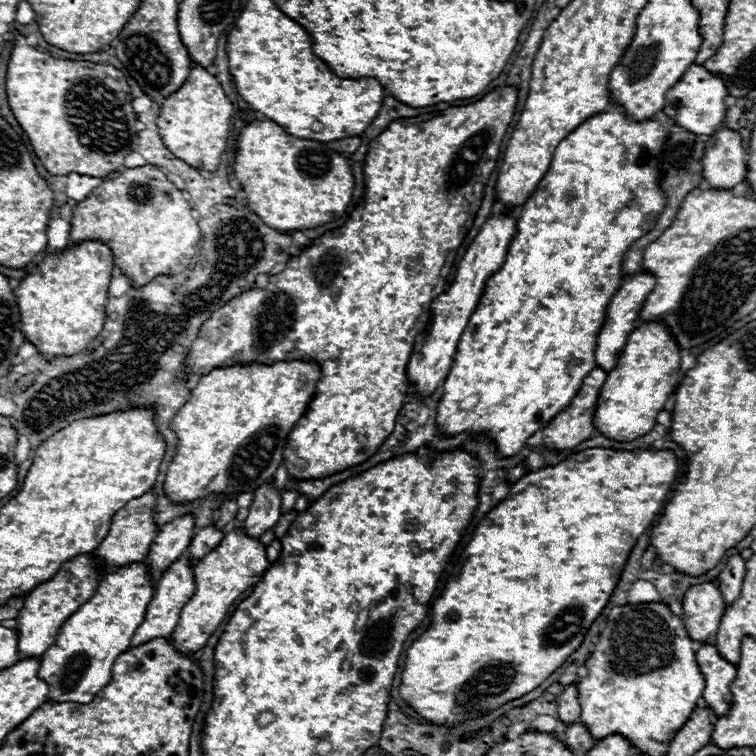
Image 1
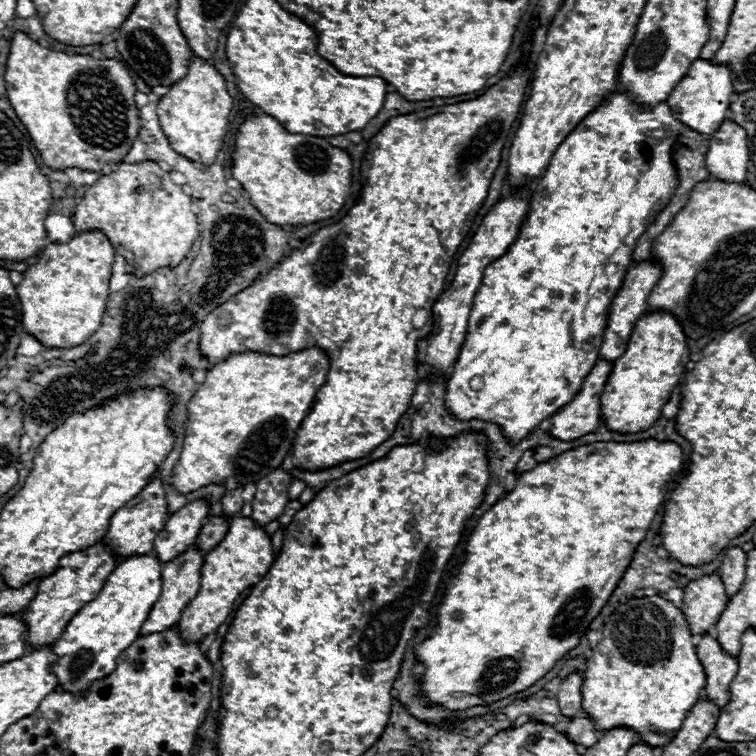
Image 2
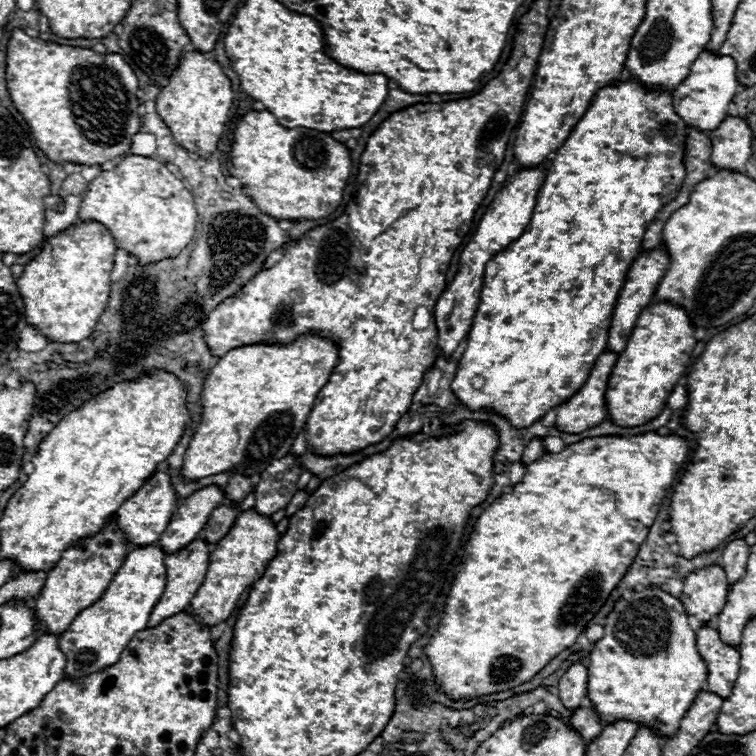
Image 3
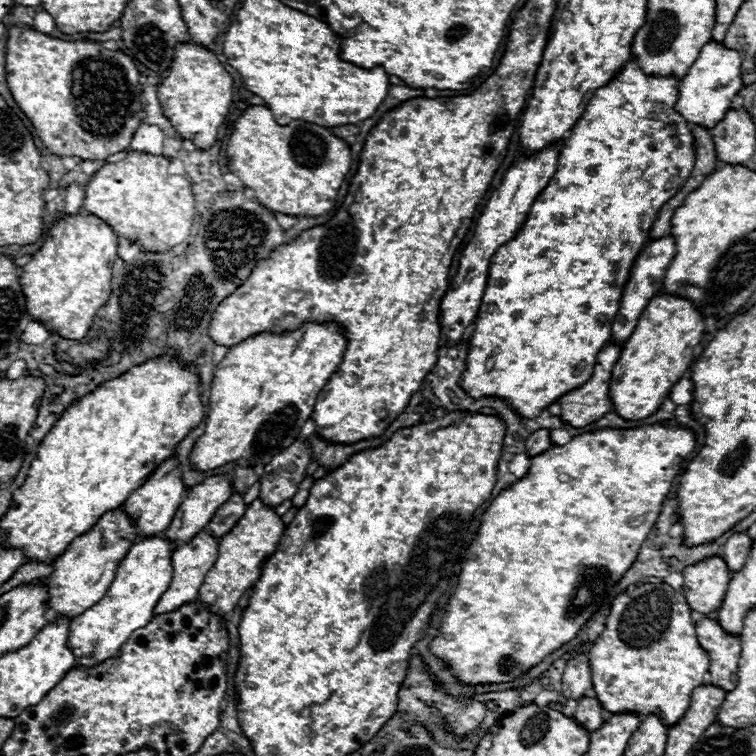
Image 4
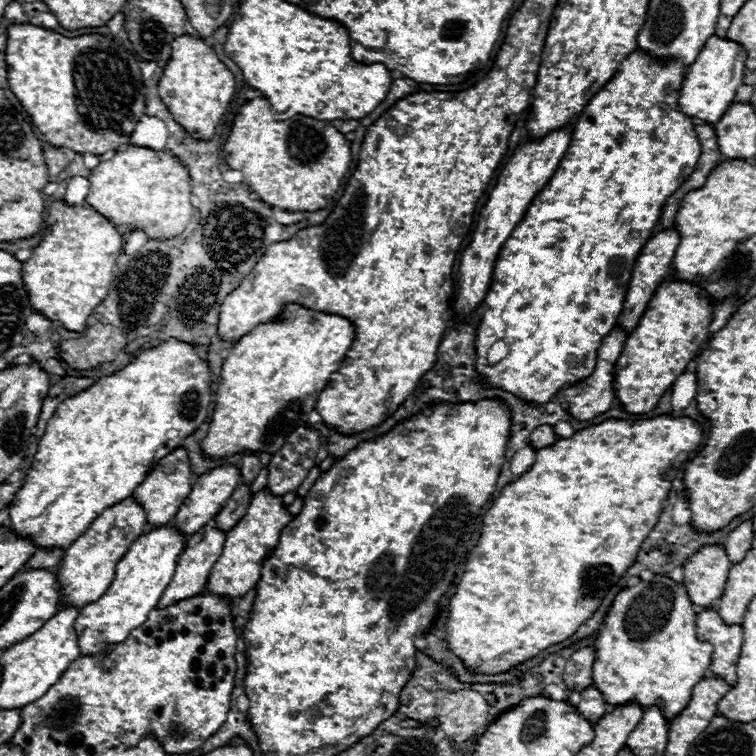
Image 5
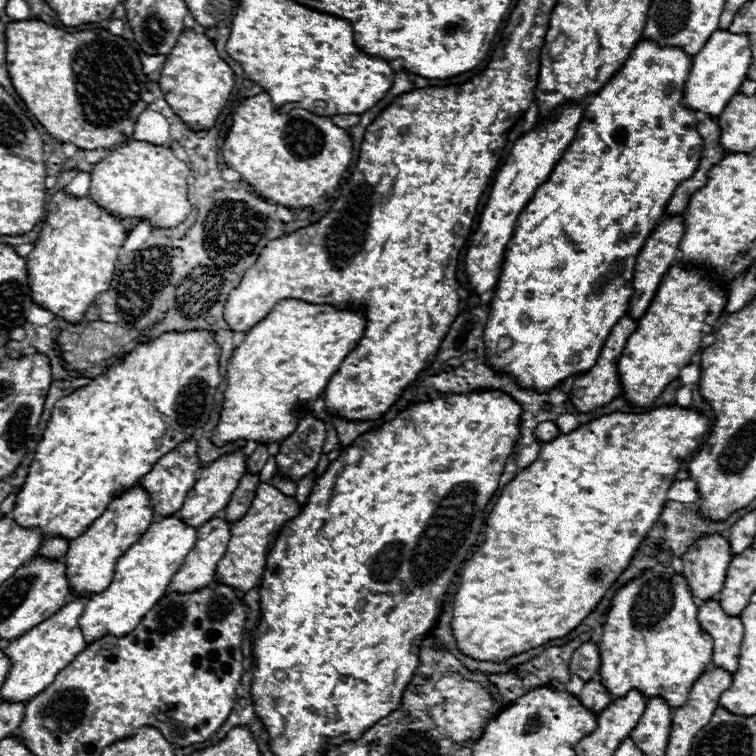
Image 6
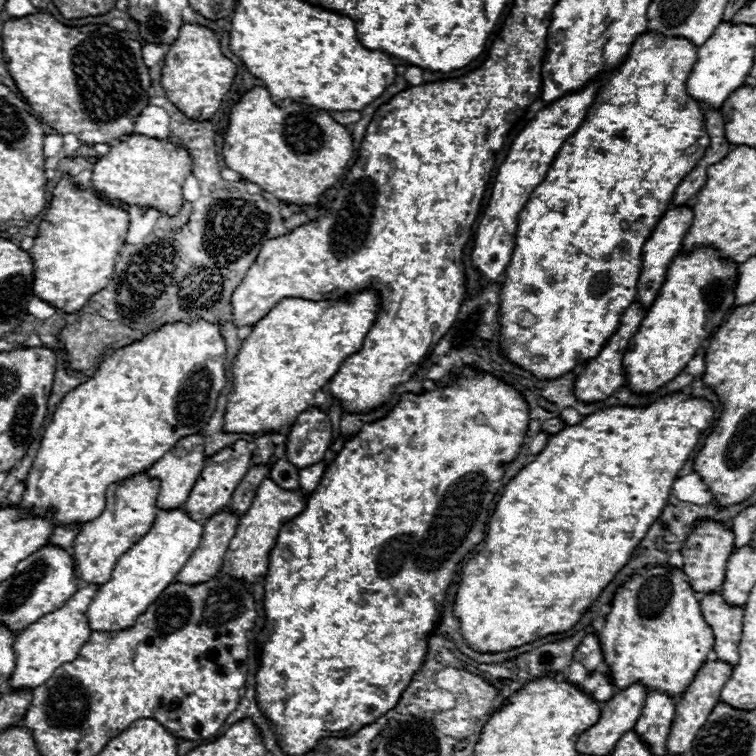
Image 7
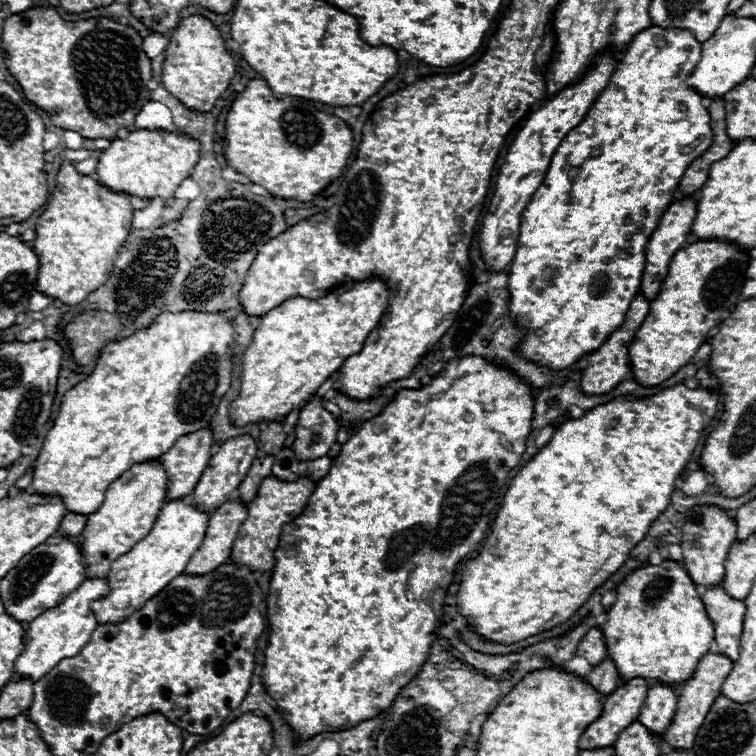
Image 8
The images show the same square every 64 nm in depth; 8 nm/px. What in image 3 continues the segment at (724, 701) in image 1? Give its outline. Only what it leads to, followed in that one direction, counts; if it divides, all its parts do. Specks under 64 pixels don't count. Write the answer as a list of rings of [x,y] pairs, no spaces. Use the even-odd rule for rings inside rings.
[[[710,626],[698,628],[696,634],[698,634],[698,652],[708,666],[708,690],[726,700],[738,676],[740,654],[736,648],[726,646],[720,640],[718,632]]]

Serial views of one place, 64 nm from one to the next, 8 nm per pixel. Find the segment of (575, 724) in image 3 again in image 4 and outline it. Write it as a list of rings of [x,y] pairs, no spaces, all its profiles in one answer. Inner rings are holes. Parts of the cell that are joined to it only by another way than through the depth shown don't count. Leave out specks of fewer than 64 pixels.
[[[584,696],[584,700],[578,702],[578,708],[574,712],[574,720],[582,728],[586,728],[590,734],[604,724],[604,718],[606,718],[606,712],[600,708],[596,698],[586,698]]]

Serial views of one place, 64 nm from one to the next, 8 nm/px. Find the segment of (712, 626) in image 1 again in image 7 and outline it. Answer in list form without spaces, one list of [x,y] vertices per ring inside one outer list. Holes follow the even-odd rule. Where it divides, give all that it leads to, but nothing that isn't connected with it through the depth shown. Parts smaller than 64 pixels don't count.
[[[700,522],[698,528],[688,536],[688,542],[684,544],[682,556],[684,556],[684,574],[688,576],[690,586],[694,588],[694,592],[716,592],[722,582],[724,582],[724,574],[726,574],[726,562],[730,558],[734,550],[734,534],[730,530],[726,530],[722,524],[718,522]]]

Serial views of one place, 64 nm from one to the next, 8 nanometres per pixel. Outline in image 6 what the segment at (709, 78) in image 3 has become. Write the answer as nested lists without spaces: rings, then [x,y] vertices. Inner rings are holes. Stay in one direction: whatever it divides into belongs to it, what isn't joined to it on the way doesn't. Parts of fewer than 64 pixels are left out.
[[[722,30],[712,34],[712,38],[708,38],[708,42],[704,44],[704,50],[700,50],[700,54],[696,54],[696,58],[692,60],[690,74],[684,84],[682,104],[694,112],[704,112],[712,118],[720,116],[730,98],[738,92],[740,84],[746,80],[750,58],[752,52],[746,34],[730,34]]]

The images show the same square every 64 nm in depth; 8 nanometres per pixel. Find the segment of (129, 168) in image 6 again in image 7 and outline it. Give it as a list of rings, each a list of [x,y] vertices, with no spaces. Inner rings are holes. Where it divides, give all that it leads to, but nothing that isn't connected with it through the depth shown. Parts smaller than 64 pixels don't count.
[[[140,134],[128,136],[124,142],[116,142],[116,146],[110,148],[106,156],[102,156],[94,166],[92,166],[92,188],[100,192],[100,196],[108,202],[120,202],[122,206],[140,206],[140,208],[156,208],[160,214],[176,216],[184,204],[182,198],[182,186],[186,176],[192,174],[192,158],[186,150],[176,150],[174,144],[164,142],[164,140],[154,140],[154,138],[144,138]]]

